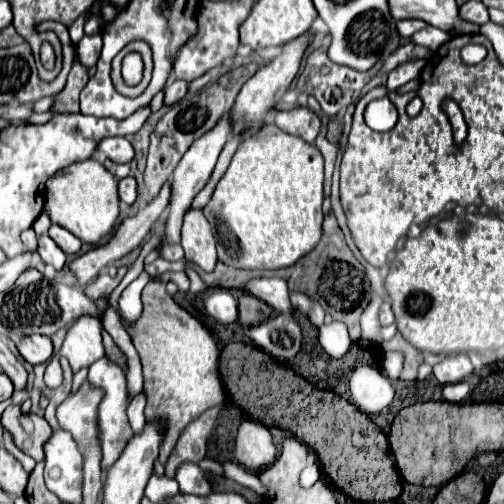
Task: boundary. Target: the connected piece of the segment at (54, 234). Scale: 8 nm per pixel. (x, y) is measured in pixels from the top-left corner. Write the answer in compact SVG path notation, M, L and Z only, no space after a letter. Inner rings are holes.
M52 224L48 234L62 248L62 252L66 252L66 254L76 254L80 250L80 246L82 246L82 242L74 234L70 234L66 228L62 228L58 224Z

